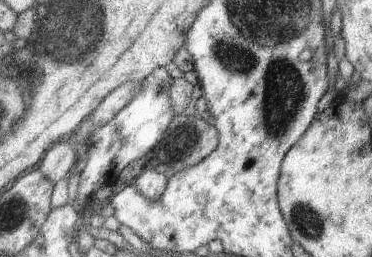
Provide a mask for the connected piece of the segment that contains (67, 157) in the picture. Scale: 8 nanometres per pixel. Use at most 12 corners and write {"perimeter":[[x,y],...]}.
{"perimeter":[[57,142],[38,167],[54,184],[72,174],[77,151]]}

